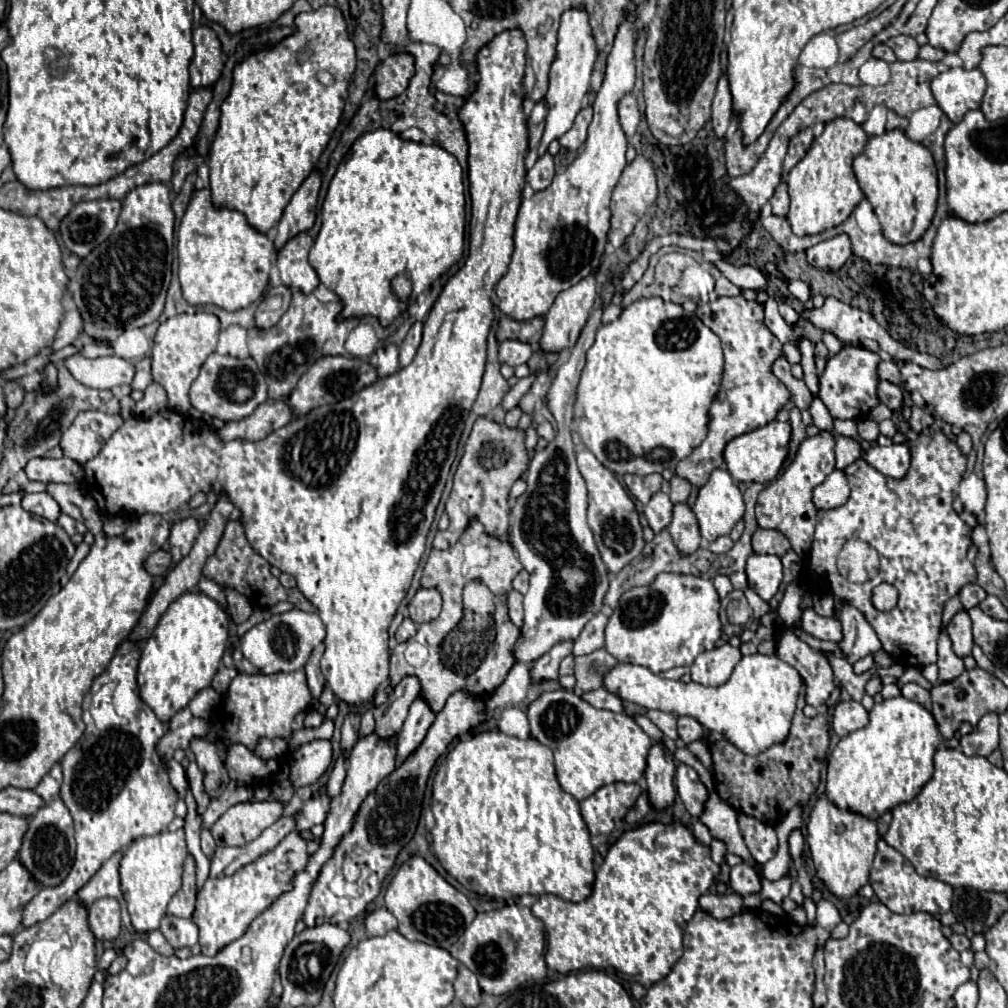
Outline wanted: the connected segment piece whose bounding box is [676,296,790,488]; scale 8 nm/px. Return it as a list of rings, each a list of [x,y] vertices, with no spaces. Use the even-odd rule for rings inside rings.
[[[742,296],[736,298],[716,298],[708,304],[698,306],[696,316],[722,340],[724,348],[724,374],[720,390],[710,404],[708,416],[708,436],[694,448],[694,452],[676,466],[676,474],[702,486],[708,482],[712,470],[724,466],[724,446],[746,432],[752,432],[768,422],[776,420],[780,408],[788,402],[788,388],[772,374],[772,362],[782,354],[782,344],[764,324],[764,306],[748,302]]]

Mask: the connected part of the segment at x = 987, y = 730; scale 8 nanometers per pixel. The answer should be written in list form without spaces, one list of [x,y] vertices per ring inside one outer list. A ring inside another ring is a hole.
[[[988,712],[976,726],[974,734],[960,738],[962,752],[966,756],[978,754],[978,756],[990,756],[992,750],[998,748],[998,714]]]

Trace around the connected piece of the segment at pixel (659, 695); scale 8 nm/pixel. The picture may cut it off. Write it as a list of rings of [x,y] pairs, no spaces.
[[[756,652],[744,656],[734,668],[730,680],[718,688],[702,686],[696,682],[682,684],[678,680],[666,680],[636,664],[616,664],[610,668],[604,674],[604,688],[622,700],[636,702],[648,710],[654,708],[680,716],[692,716],[706,730],[722,732],[738,750],[754,756],[788,736],[802,680],[800,674],[778,656]]]

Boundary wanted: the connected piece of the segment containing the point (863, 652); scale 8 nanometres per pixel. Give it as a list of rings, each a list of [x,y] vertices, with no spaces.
[[[846,604],[840,612],[840,624],[844,638],[838,642],[838,648],[850,664],[858,662],[864,656],[876,654],[882,648],[876,632],[872,626],[868,626],[868,620],[864,614],[860,614],[860,610]]]

